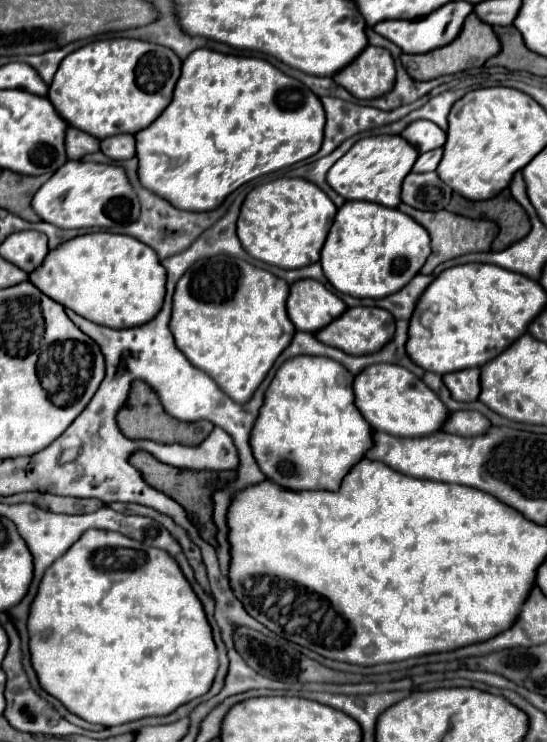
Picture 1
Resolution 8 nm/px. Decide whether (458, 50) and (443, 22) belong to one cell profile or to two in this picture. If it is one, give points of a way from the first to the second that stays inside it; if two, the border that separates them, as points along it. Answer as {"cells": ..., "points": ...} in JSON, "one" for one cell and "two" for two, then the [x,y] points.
{"cells":"two","points":[[404,54],[428,53],[449,45],[459,36],[467,17],[474,12]]}

